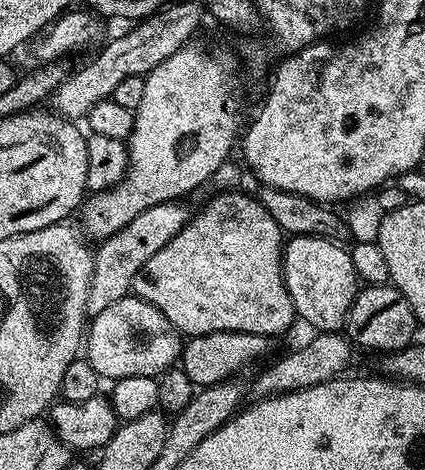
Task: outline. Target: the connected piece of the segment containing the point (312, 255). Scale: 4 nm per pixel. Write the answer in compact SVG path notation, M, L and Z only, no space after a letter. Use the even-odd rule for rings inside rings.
M313 234L292 236L283 247L283 278L285 287L293 299L298 320L308 321L312 330L328 328L323 318L323 300L331 301L331 313L342 318L355 298L359 276L353 271L350 252L339 246L338 240L330 237L315 237Z

